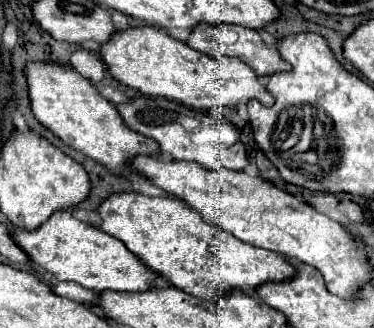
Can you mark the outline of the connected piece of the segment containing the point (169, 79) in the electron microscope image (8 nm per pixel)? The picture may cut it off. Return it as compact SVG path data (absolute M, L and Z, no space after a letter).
M140 25L116 31L106 43L100 45L100 57L108 65L110 75L144 95L166 97L192 107L194 111L208 111L218 107L234 107L236 103L246 103L248 99L260 99L264 105L272 105L272 95L264 91L264 81L236 57L212 59L194 51L182 41L176 41L166 31Z

